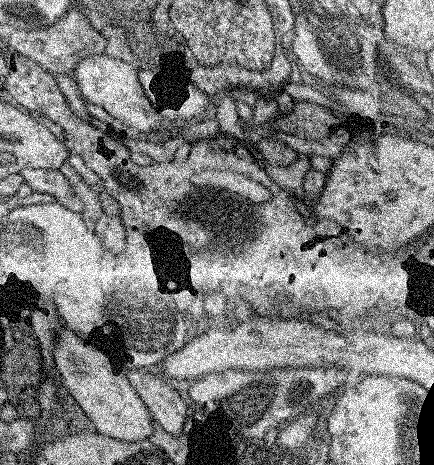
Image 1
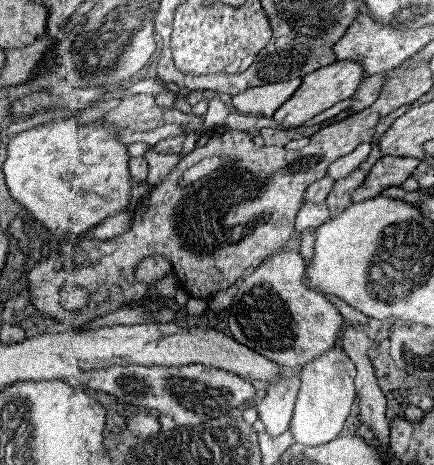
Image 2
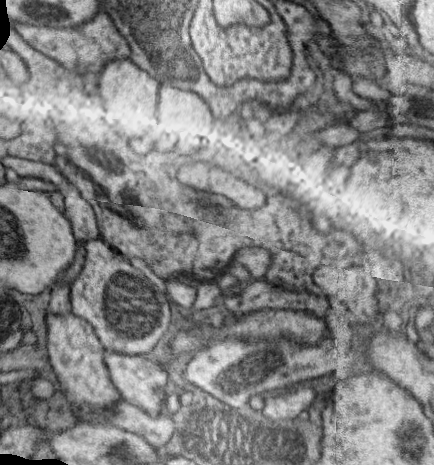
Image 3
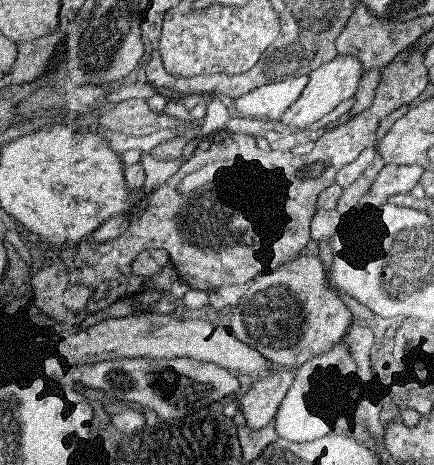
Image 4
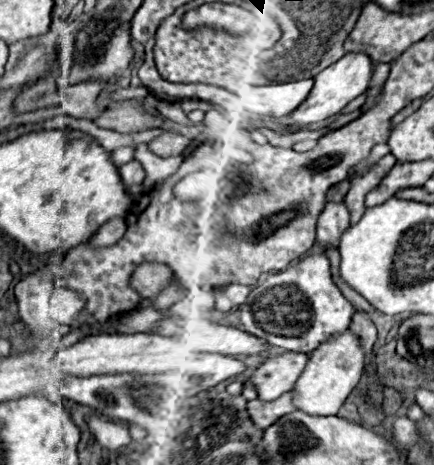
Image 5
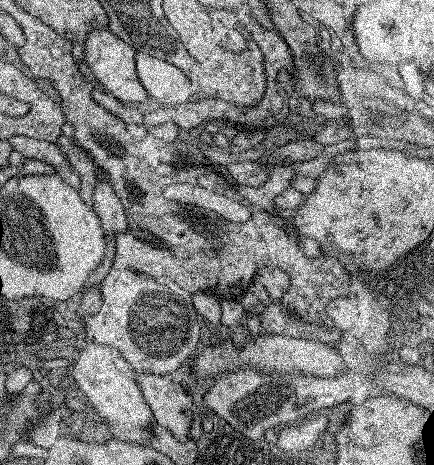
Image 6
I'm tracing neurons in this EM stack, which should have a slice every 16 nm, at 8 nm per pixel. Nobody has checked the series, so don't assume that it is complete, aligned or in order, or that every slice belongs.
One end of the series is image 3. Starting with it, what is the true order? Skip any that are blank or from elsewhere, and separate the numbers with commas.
3, 6, 5, 1, 4, 2

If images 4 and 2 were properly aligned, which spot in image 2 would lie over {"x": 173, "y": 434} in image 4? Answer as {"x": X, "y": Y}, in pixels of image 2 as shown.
{"x": 192, "y": 439}

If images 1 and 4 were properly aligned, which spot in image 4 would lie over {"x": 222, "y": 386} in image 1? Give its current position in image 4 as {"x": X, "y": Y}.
{"x": 201, "y": 372}

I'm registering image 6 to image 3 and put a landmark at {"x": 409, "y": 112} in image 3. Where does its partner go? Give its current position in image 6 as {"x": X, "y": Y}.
{"x": 368, "y": 123}

